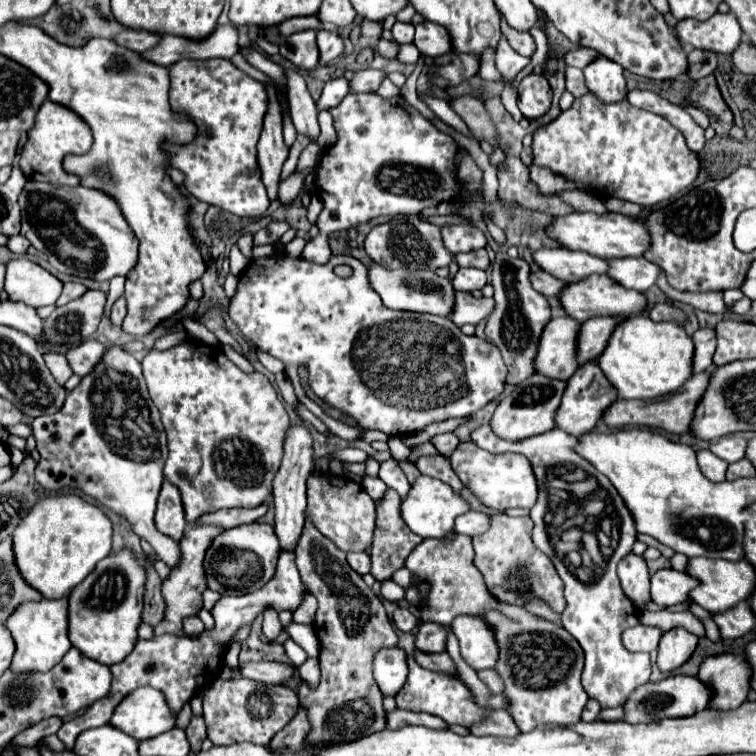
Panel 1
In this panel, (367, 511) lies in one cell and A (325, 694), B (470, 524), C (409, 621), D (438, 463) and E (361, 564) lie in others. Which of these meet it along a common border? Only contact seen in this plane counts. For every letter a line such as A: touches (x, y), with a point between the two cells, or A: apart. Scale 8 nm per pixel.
A: touches (325, 535)
B: apart
C: apart
D: apart
E: touches (355, 551)

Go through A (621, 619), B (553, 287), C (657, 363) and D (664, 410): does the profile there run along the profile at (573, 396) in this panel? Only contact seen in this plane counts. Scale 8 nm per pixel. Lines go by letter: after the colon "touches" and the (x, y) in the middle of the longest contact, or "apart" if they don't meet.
A: touches (566, 431)
B: apart
C: touches (606, 378)
D: touches (607, 407)

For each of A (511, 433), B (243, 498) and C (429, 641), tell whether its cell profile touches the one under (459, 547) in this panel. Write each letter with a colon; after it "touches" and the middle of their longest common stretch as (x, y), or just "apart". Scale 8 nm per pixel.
A: apart
B: apart
C: touches (436, 622)

